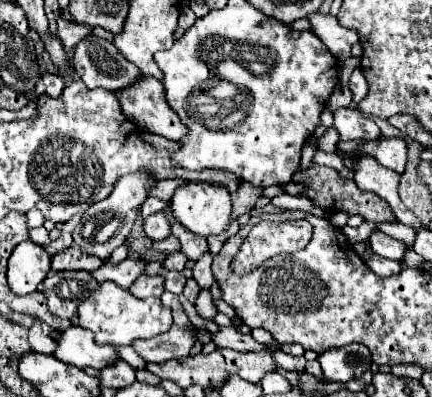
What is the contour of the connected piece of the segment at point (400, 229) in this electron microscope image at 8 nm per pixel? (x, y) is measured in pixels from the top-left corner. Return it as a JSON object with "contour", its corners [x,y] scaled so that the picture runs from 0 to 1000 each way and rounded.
{"contour":[[[875,562],[870,567],[884,584],[931,607],[944,622],[954,622],[963,597],[961,577],[928,562]]]}

